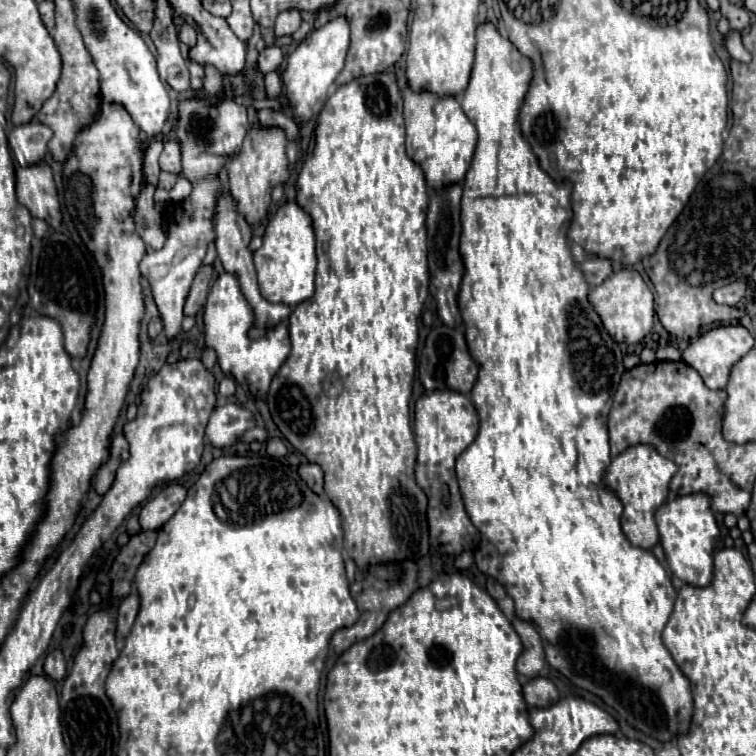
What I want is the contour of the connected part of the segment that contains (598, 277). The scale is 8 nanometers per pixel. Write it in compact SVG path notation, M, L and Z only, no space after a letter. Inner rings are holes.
M609 259L585 261L585 263L581 263L581 269L583 269L589 285L599 285L599 283L603 283L603 281L613 273Z

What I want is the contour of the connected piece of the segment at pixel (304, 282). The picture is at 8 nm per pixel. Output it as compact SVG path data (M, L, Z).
M295 201L285 203L269 221L263 235L263 245L255 251L255 269L261 295L271 303L295 307L297 303L313 297L315 265L315 235L311 219L301 207L297 207Z

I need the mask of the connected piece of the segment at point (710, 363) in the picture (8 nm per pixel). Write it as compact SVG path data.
M727 325L727 327L715 327L707 333L703 333L697 341L689 343L689 347L683 351L683 361L689 363L697 373L703 377L705 385L709 389L725 389L725 383L729 379L731 367L753 349L755 339L743 325Z

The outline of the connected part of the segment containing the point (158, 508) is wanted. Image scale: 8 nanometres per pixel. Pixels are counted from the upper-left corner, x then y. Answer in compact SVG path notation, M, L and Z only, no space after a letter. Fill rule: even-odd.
M171 483L165 489L161 489L139 511L141 531L157 531L157 529L161 529L161 525L171 519L171 515L177 511L177 507L183 501L185 501L185 489L181 485Z

